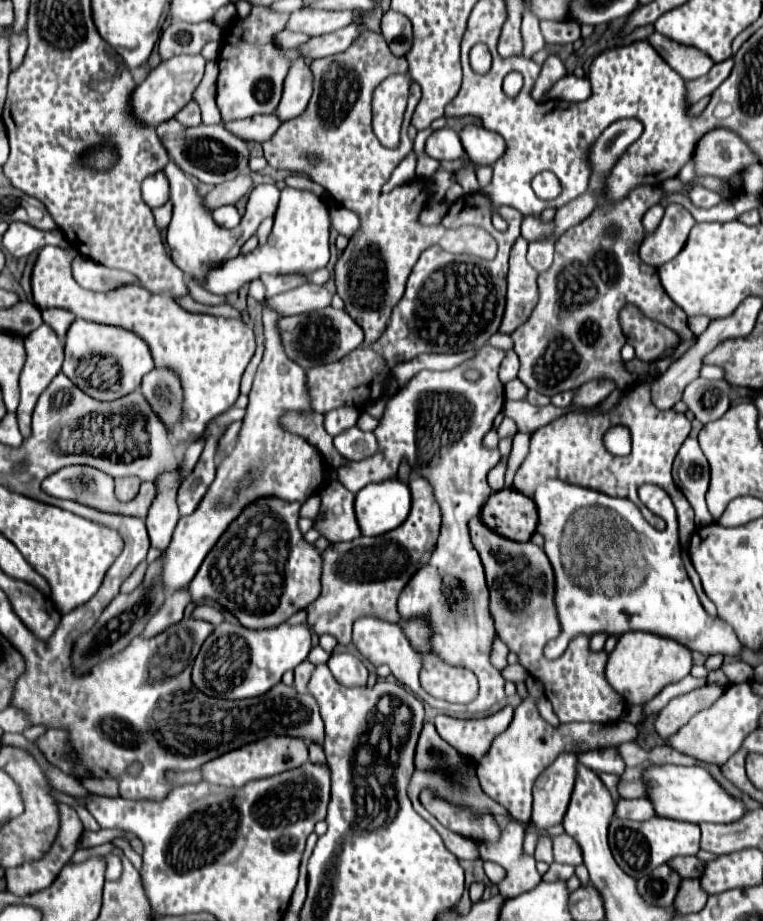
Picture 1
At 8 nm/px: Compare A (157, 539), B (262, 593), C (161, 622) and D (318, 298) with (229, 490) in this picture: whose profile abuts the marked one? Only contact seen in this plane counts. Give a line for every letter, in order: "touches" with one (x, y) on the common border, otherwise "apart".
A: touches (172, 533)
B: touches (232, 522)
C: touches (176, 589)
D: touches (271, 310)

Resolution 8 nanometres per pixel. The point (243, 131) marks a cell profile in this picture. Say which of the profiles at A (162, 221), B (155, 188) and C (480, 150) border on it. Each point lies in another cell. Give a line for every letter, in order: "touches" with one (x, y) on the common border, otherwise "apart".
A: apart
B: apart
C: apart

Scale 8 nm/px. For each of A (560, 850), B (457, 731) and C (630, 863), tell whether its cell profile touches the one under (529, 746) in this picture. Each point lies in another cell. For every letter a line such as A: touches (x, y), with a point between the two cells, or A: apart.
A: apart
B: touches (496, 736)
C: apart

